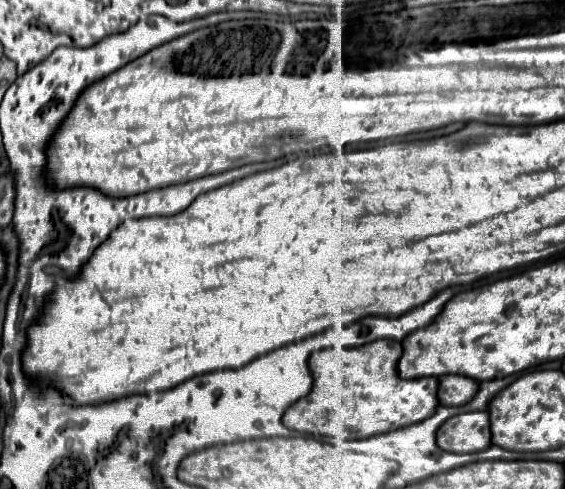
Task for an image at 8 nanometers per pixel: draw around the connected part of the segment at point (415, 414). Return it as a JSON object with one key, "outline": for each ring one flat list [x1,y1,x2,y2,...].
{"outline":[[379,339,353,349,315,351,309,357,309,369,315,379,313,391,285,411,283,425,309,435,365,439,431,417,439,405,437,377,401,379,397,373,401,351,401,343,393,339]]}

